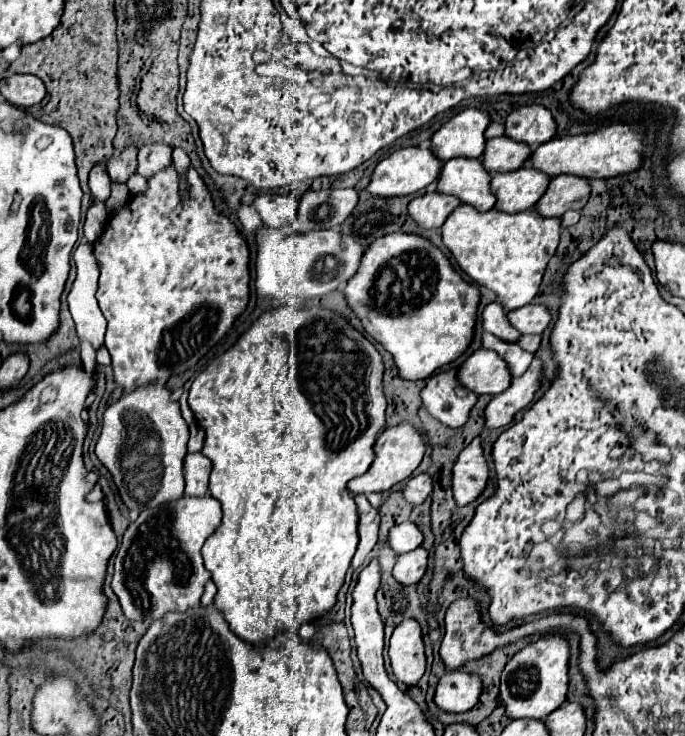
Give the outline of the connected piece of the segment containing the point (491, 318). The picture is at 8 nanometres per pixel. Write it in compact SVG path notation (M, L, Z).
M491 303L483 311L483 329L501 337L503 341L519 341L521 333L509 323L507 313L501 303Z

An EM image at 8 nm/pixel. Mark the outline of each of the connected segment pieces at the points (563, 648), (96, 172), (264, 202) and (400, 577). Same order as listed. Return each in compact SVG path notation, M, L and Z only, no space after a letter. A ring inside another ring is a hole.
M545 635L517 651L501 673L501 703L509 719L545 719L567 699L569 641L563 635Z
M97 163L95 169L91 169L91 173L89 173L89 189L91 189L93 199L97 199L97 201L107 201L109 191L111 191L109 185L111 185L111 179L109 179L109 175L107 175L105 163Z
M261 195L255 199L253 207L259 211L263 223L271 229L277 229L291 219L295 219L299 211L299 197L291 195Z
M419 547L415 551L409 551L405 555L397 557L397 565L393 569L393 577L401 583L401 585L413 585L419 583L421 577L427 571L427 549Z

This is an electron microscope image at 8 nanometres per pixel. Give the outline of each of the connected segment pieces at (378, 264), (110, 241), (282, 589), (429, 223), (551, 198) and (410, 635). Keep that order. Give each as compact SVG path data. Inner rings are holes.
M389 233L373 241L363 255L359 273L347 281L343 293L349 307L361 319L363 329L393 355L403 379L415 381L431 377L435 369L453 363L459 355L463 355L473 341L481 293L475 285L469 285L457 271L453 271L453 265L439 247L421 235Z
M173 163L169 167L165 167L163 171L157 171L155 175L151 175L147 179L147 191L139 193L139 195L131 195L127 199L127 203L109 219L105 231L91 243L93 247L93 255L97 259L99 265L99 289L95 293L97 303L101 313L107 319L107 335L105 335L105 347L111 353L111 367L115 373L115 383L119 387L123 387L127 393L137 389L139 385L147 385L147 383L167 383L167 379L175 373L183 373L189 367L193 367L213 345L217 345L223 335L231 329L233 321L245 311L247 301L249 301L249 247L245 237L237 231L237 227L219 211L215 211L211 193L207 189L207 185L203 183L203 179L199 177L199 173L189 167L187 169L187 197L183 197L179 193L179 171L173 167Z
M277 307L265 311L259 319L251 323L251 327L237 339L233 347L229 347L221 357L213 359L193 381L189 391L189 407L195 419L205 429L205 445L203 455L211 459L213 471L209 479L209 493L221 503L223 507L223 521L215 529L215 533L203 545L203 561L205 567L211 571L213 581L217 585L215 607L225 613L225 621L229 623L231 631L249 643L265 643L271 639L279 629L299 629L303 623L313 621L327 613L335 601L341 585L345 583L345 573L357 549L357 505L353 495L347 489L347 481L353 477L363 475L373 463L373 443L377 433L385 425L385 409L387 399L383 393L383 359L375 345L357 331L343 315L325 309L325 307Z
M433 191L415 197L409 203L409 215L425 229L439 229L445 223L445 219L453 213L453 209L459 205L459 197Z
M559 175L549 183L547 193L535 205L535 211L543 217L561 217L569 209L583 209L589 201L589 181L577 175Z
M415 619L401 621L389 641L389 659L401 683L415 685L425 673L425 645L421 625Z

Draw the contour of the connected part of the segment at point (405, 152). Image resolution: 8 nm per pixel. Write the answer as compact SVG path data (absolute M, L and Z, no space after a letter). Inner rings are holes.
M405 147L389 157L385 157L373 171L371 183L369 183L369 193L379 195L379 197L399 197L399 195L409 195L425 189L429 183L437 181L441 173L441 159L435 157L431 149L421 149L421 147Z

